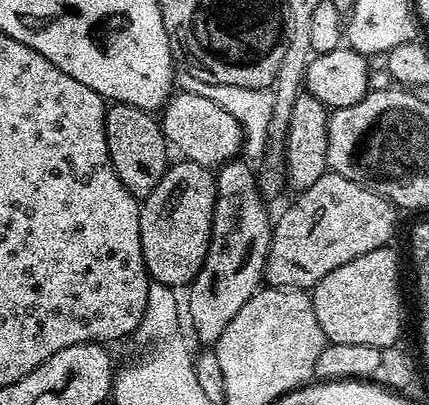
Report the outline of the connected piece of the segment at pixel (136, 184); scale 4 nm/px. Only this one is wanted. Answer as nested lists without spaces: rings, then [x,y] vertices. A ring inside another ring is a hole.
[[[111,102],[107,107],[105,120],[105,136],[109,144],[109,160],[113,164],[113,172],[129,188],[134,198],[144,199],[157,188],[161,176],[165,176],[169,165],[167,150],[169,143],[163,134],[160,119],[150,110],[142,110],[133,104]]]

